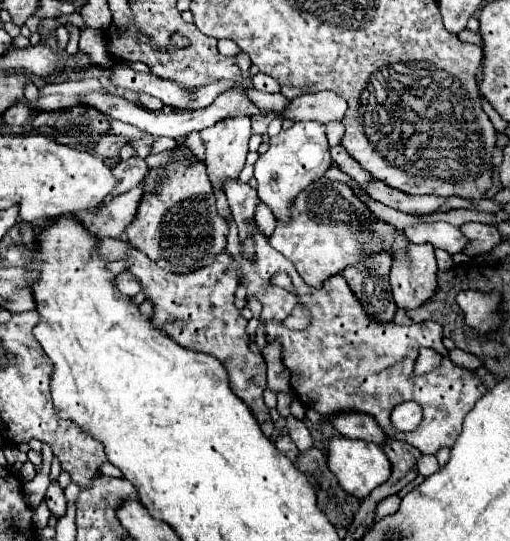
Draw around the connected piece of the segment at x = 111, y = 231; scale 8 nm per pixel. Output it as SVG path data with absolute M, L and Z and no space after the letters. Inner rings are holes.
M139 185L129 193L113 197L113 201L101 209L77 213L77 219L81 219L81 223L97 237L121 237L137 213L141 193L143 189Z

